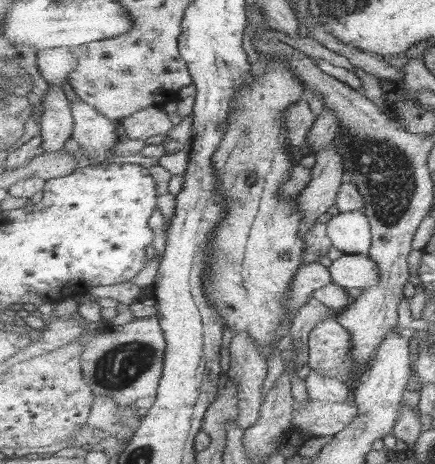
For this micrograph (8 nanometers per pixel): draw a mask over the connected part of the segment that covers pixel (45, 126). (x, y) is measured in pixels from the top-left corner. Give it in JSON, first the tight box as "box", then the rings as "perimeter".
{"box":[40,84,74,151],"perimeter":[[[49,84],[47,93],[41,99],[44,113],[42,114],[40,133],[43,137],[45,151],[59,151],[65,149],[65,143],[74,135],[74,115],[71,101],[59,86]]]}

